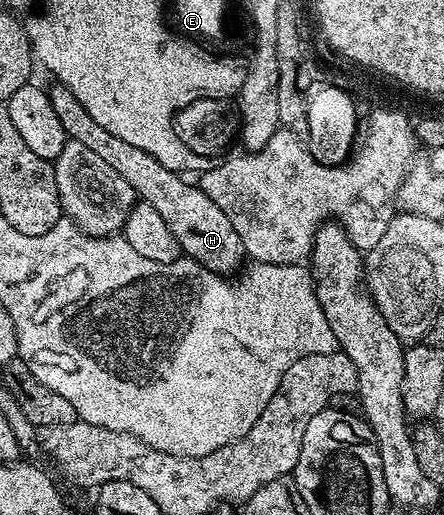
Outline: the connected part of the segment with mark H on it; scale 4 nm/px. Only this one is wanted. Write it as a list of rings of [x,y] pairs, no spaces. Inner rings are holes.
[[[59,84],[53,87],[48,90],[50,104],[54,104],[58,120],[62,120],[65,135],[78,140],[78,144],[90,148],[90,152],[95,152],[105,164],[110,164],[110,168],[114,168],[114,172],[118,172],[118,176],[122,176],[122,180],[126,180],[126,184],[134,188],[137,199],[150,204],[150,208],[154,208],[154,212],[162,216],[166,228],[170,228],[174,240],[178,240],[181,251],[187,257],[210,268],[210,272],[225,276],[232,276],[232,273],[235,275],[245,265],[242,236],[238,236],[238,231],[234,224],[230,224],[226,212],[222,212],[222,208],[218,208],[218,204],[214,204],[214,200],[210,200],[210,196],[206,196],[195,181],[187,182],[184,179],[187,177],[158,164],[158,160],[154,160],[150,152],[142,152],[142,148],[134,148],[134,144],[126,144],[126,140],[110,136],[110,132],[100,127],[91,118],[90,112],[86,112],[86,108],[82,108],[82,104],[74,100],[66,87]]]

